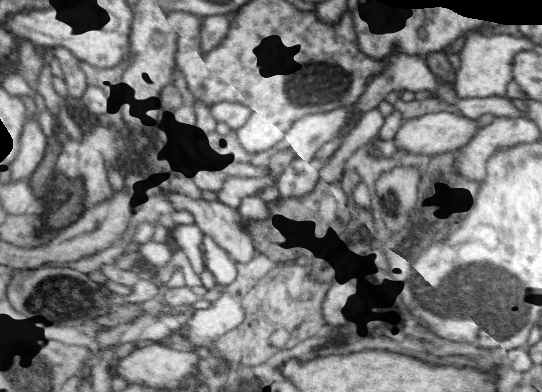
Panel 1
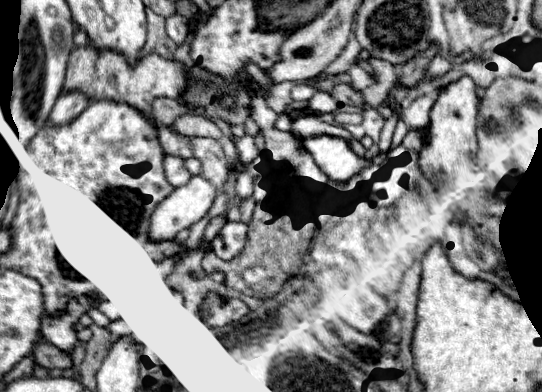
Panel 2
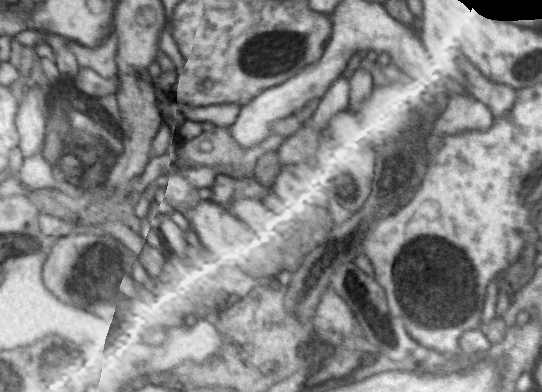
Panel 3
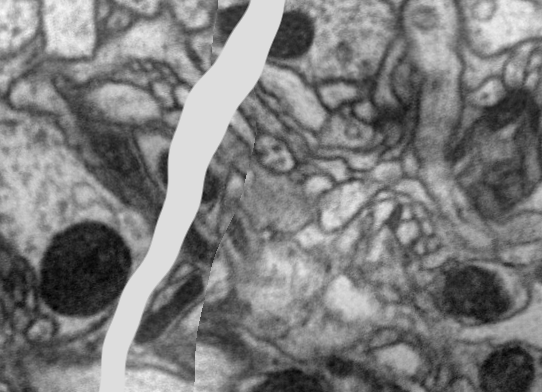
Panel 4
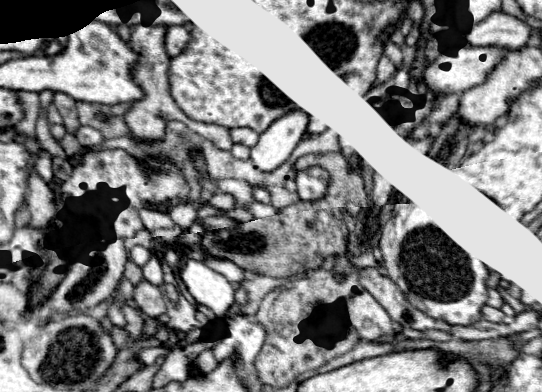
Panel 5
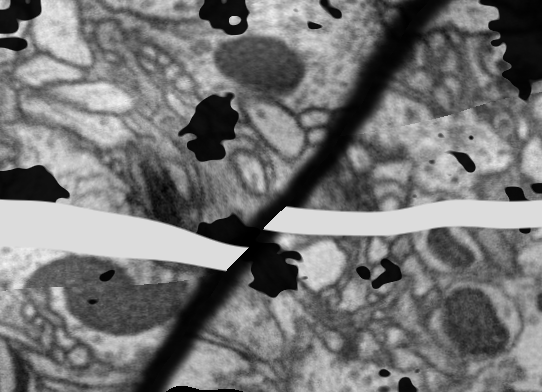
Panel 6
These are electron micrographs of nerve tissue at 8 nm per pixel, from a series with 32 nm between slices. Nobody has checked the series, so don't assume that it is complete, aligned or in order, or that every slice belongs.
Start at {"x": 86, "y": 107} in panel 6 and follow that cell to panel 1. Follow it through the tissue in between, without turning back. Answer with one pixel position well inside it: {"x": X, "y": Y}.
{"x": 438, "y": 131}

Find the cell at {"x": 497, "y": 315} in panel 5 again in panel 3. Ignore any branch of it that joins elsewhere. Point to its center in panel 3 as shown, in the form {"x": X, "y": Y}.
{"x": 472, "y": 340}

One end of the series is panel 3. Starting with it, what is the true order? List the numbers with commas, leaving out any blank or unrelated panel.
3, 4, 1, 2, 5, 6

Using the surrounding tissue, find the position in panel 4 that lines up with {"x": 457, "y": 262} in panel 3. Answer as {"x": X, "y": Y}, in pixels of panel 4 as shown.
{"x": 64, "y": 250}

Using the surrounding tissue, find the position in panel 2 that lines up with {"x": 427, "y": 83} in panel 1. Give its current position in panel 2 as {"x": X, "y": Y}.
{"x": 68, "y": 349}

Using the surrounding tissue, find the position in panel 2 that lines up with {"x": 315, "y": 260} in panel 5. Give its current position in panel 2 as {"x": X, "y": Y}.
{"x": 292, "y": 265}

